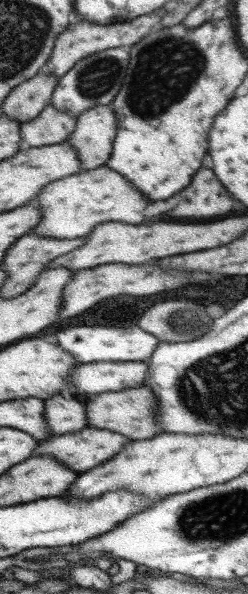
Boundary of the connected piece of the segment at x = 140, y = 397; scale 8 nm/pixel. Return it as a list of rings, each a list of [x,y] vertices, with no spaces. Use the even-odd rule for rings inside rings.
[[[144,385],[138,388],[127,388],[98,393],[93,396],[93,400],[87,401],[84,405],[85,409],[87,409],[87,422],[89,428],[99,428],[111,431],[112,433],[123,435],[129,440],[152,439],[157,435],[161,435],[158,433],[158,424],[155,422],[155,416],[157,416],[157,399],[155,399],[155,395],[151,393],[151,390],[147,389]]]

